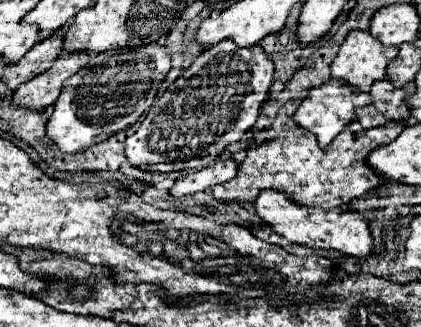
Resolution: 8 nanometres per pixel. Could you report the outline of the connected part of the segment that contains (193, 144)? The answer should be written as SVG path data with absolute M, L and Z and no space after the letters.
M224 40L222 44L210 48L210 52L202 52L194 60L194 64L176 82L172 82L168 90L150 106L134 136L126 138L124 154L128 162L146 172L166 174L180 170L200 170L210 166L228 144L238 142L244 136L244 132L248 132L254 126L260 106L268 100L272 74L274 64L260 46L238 48L230 44L230 40Z

